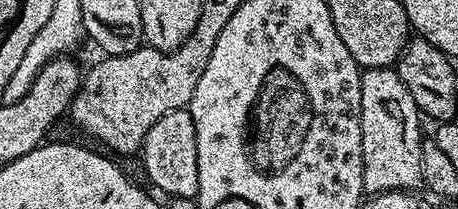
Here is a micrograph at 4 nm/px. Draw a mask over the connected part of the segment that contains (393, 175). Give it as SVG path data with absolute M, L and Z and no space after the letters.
M395 67L366 68L360 73L362 86L362 162L364 190L381 192L412 192L422 185L422 113L410 98Z

